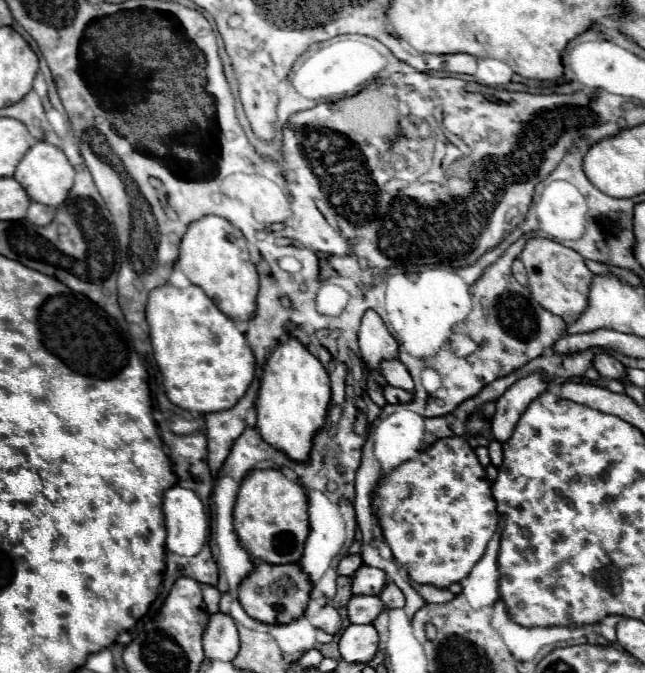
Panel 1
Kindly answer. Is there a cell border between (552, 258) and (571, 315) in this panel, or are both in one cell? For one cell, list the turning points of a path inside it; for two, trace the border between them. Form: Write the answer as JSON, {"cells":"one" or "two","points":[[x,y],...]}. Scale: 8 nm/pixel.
{"cells":"one","points":[[552,282],[564,307]]}

